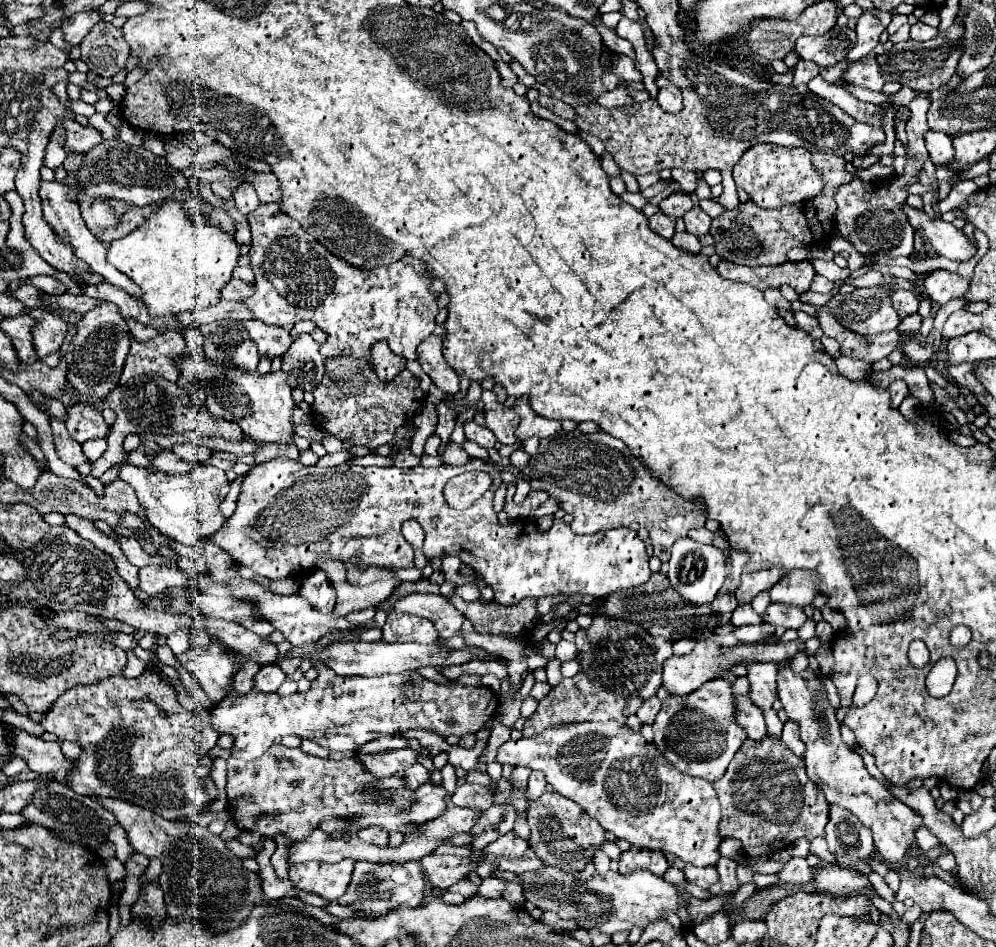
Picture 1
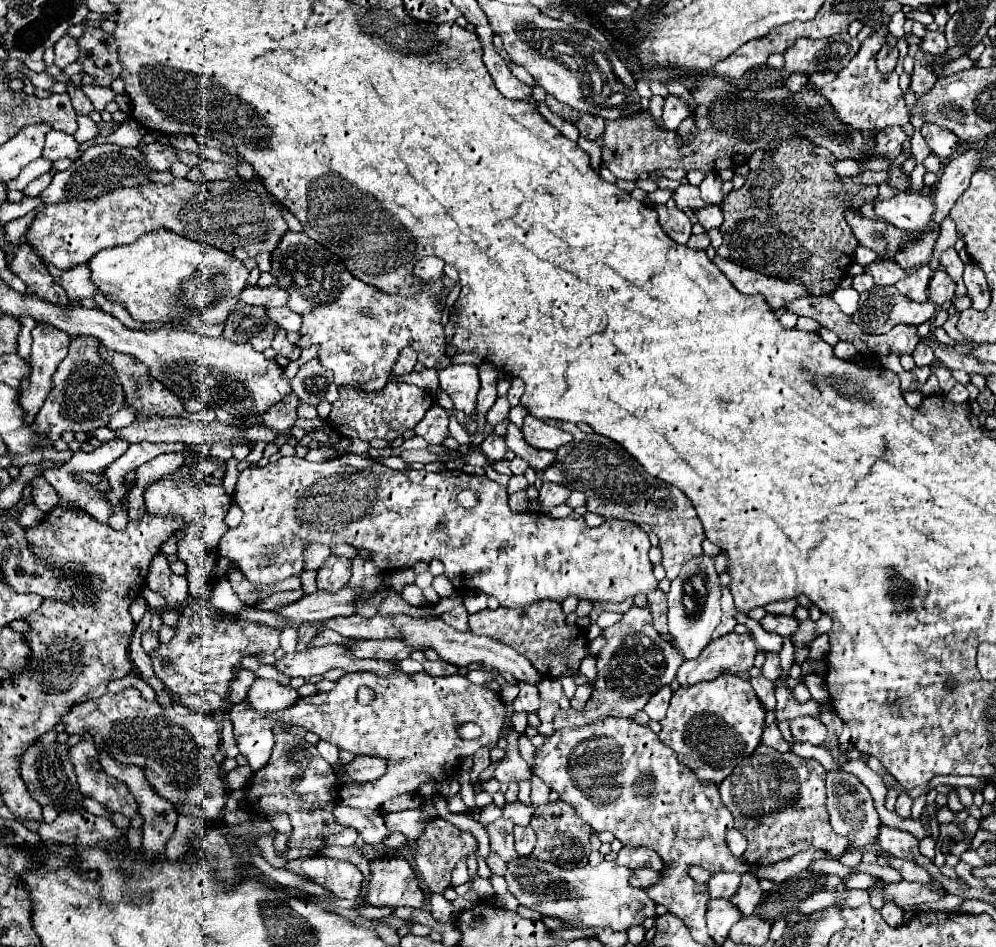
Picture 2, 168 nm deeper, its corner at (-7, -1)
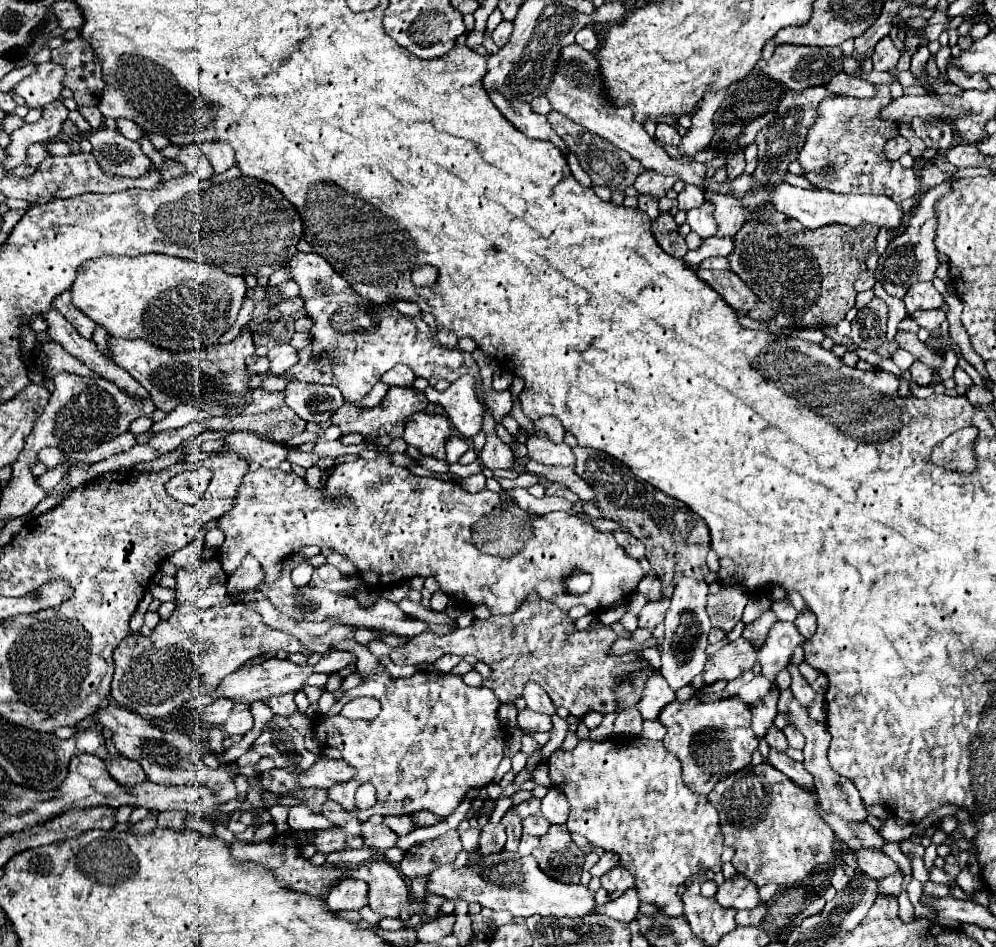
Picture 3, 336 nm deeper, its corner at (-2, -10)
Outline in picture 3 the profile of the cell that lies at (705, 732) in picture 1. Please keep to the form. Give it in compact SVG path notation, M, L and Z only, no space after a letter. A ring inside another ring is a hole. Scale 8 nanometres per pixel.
M689 698L685 702L675 700L669 706L665 706L665 710L661 710L659 722L667 728L667 734L663 738L665 748L681 760L685 786L689 786L689 790L701 796L707 796L721 778L727 778L729 774L735 774L737 770L743 770L745 766L749 766L751 754L759 746L751 730L749 704L745 704L743 700L721 700L721 702L699 702L697 698Z

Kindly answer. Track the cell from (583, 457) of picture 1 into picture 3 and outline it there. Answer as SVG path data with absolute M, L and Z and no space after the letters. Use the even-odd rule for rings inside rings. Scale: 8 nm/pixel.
M575 446L573 454L577 458L575 470L593 486L603 516L629 528L631 534L645 544L645 558L663 582L673 582L675 576L703 576L709 572L705 560L711 550L709 530L701 516L689 510L681 500L663 494L641 478L635 478L623 462L601 450Z

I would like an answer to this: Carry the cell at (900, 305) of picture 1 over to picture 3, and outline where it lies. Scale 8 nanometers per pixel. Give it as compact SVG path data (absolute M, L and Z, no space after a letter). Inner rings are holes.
M943 182L941 186L935 186L933 190L929 190L919 200L919 206L915 208L905 232L895 236L887 244L887 250L879 256L879 264L877 264L875 276L877 276L879 282L883 282L883 288L885 288L887 294L903 298L911 284L935 278L935 270L937 270L939 262L937 262L937 250L935 250L935 226L937 226L937 220L935 220L935 214L933 214L933 206L935 206L939 194L945 196L949 192L951 192L949 182Z

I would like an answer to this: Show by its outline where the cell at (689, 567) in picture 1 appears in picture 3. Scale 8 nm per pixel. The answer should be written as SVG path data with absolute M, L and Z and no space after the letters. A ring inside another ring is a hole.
M681 580L675 586L675 592L671 596L671 608L665 616L665 638L661 644L661 676L667 680L667 684L677 692L683 686L689 686L693 682L693 678L697 674L703 672L705 662L707 662L707 636L711 630L709 624L709 616L705 610L705 602L707 602L707 594L709 588L707 584L701 580Z

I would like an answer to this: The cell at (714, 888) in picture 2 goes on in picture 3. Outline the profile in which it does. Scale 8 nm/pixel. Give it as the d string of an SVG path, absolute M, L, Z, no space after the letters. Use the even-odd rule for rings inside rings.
M735 874L733 878L727 878L715 894L717 902L725 908L735 908L735 910L749 910L761 904L757 884L751 882L749 878Z

